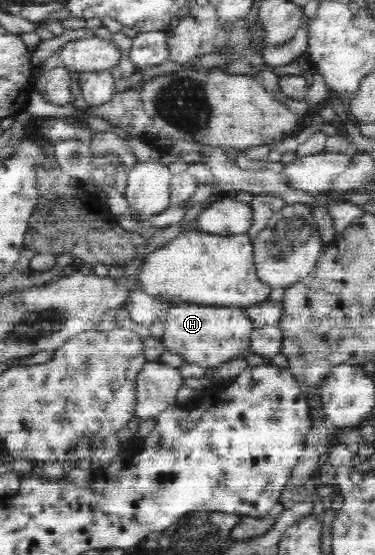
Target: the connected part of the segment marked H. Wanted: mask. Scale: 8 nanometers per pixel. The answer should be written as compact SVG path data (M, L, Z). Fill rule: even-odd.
M177 303L162 320L165 333L161 340L167 351L182 355L187 362L194 362L205 368L216 368L232 358L246 357L250 353L255 325L247 313L247 308Z

